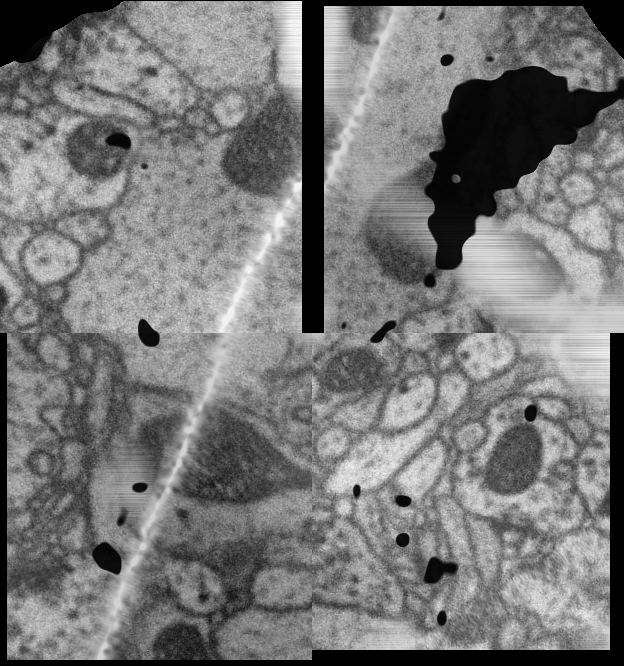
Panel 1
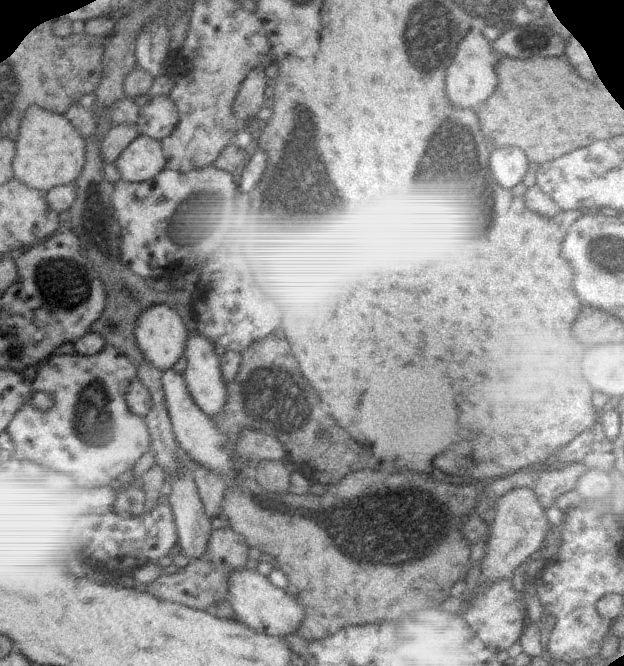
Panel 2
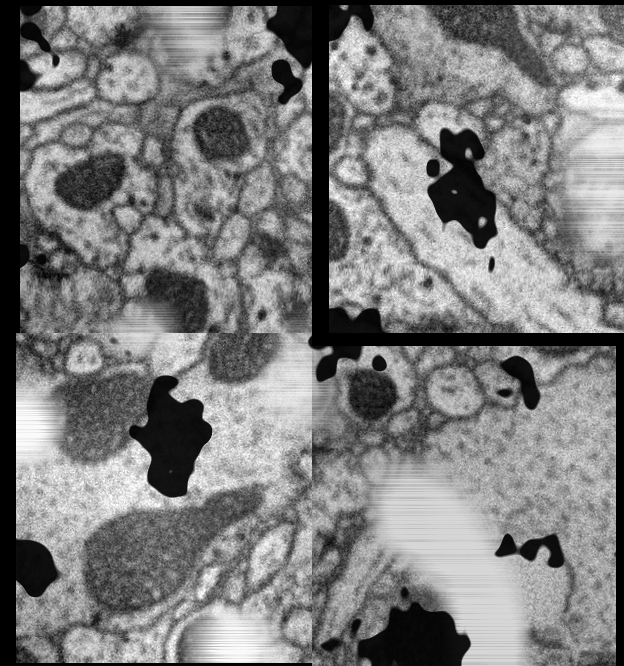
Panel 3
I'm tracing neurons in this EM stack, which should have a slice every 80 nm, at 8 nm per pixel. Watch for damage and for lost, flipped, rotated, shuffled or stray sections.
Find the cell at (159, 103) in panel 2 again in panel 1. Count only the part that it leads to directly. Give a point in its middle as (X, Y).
(578, 188)

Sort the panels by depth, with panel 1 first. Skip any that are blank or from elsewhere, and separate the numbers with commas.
1, 3, 2

